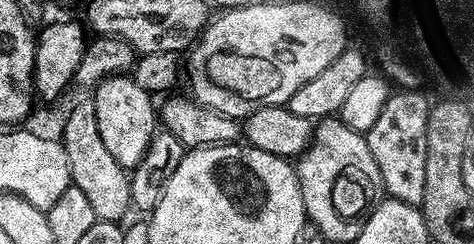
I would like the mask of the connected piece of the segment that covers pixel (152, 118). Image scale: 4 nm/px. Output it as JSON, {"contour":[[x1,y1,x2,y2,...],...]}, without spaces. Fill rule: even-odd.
{"contour":[[123,73,114,74,97,82,90,101,94,104,94,112,98,120,98,136,102,136,102,144,106,144,106,152,118,160,125,170,132,171,142,158,152,135,158,129,158,110,152,106,153,95,143,90,135,77]]}

